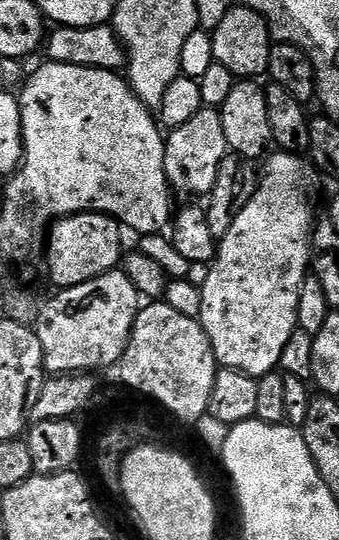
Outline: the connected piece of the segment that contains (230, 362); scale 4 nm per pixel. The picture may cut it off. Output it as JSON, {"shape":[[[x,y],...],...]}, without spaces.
{"shape":[[[276,150],[274,154],[268,154],[262,160],[263,180],[259,188],[256,191],[254,188],[246,196],[243,206],[224,230],[228,231],[224,233],[223,240],[218,240],[215,258],[207,267],[207,276],[199,293],[201,305],[198,321],[209,337],[216,364],[220,368],[240,371],[252,377],[272,374],[279,367],[279,358],[289,337],[296,334],[299,322],[297,301],[305,271],[295,264],[295,259],[306,260],[309,255],[307,237],[311,221],[311,199],[307,196],[303,163],[298,154],[289,151]]]}

